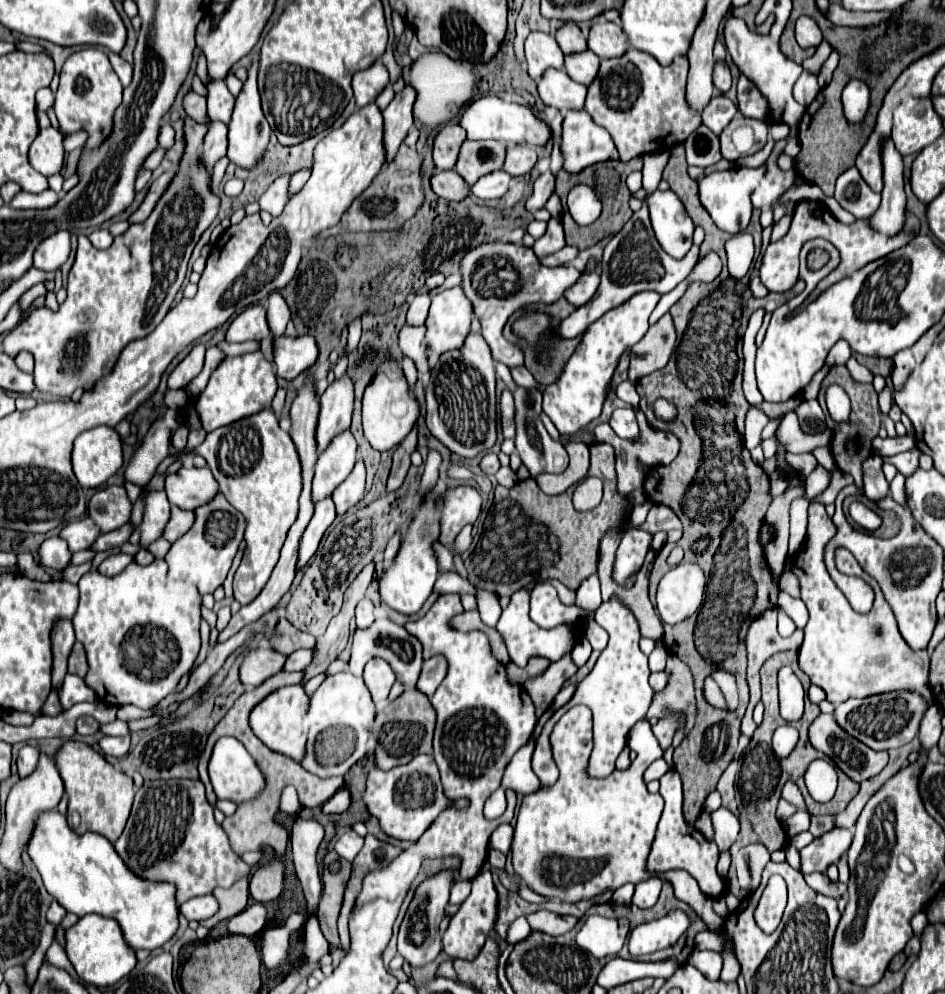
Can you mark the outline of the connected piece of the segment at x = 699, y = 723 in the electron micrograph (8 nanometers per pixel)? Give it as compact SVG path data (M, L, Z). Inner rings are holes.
M744 641L738 644L738 651L724 661L714 665L719 669L724 669L736 675L737 689L739 696L739 704L736 711L718 711L708 704L702 695L703 683L700 683L700 691L696 695L698 715L696 715L696 725L694 729L688 733L688 739L684 739L680 743L680 747L674 749L674 765L676 771L682 777L682 785L684 785L684 817L686 821L692 825L698 815L704 809L704 801L706 797L716 791L716 783L720 779L720 775L726 771L728 763L732 761L734 753L736 753L736 745L738 745L738 735L740 735L740 723L749 702L749 687L746 679L747 669L747 652L744 647Z

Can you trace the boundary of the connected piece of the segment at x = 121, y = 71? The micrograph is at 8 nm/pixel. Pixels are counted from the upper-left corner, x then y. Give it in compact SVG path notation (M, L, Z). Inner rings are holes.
M108 53L108 57L110 57L110 63L112 63L112 67L114 67L120 83L122 83L124 87L128 87L130 81L132 81L132 65L126 63L126 61L124 61L120 55L116 55L116 53Z

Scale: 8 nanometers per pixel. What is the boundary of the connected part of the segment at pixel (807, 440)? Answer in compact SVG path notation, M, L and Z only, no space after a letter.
M794 411L786 413L780 427L778 427L778 439L780 443L790 451L790 453L812 453L816 447L830 445L832 431L826 429L824 433L818 435L806 435L798 423L798 415Z

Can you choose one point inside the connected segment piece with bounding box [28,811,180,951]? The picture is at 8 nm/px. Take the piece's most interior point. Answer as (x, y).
(83, 873)

